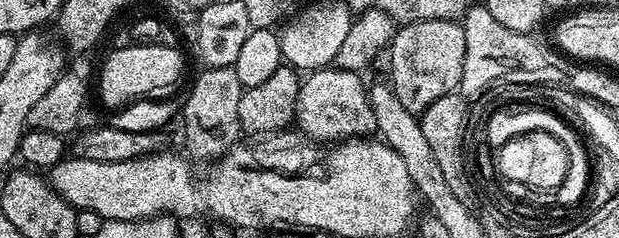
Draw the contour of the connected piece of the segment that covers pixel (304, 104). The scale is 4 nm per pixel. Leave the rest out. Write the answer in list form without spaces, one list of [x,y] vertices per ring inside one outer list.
[[[335,66],[309,71],[301,79],[298,90],[295,123],[299,131],[317,142],[343,142],[371,137],[376,132],[376,123],[364,78],[359,72]]]

